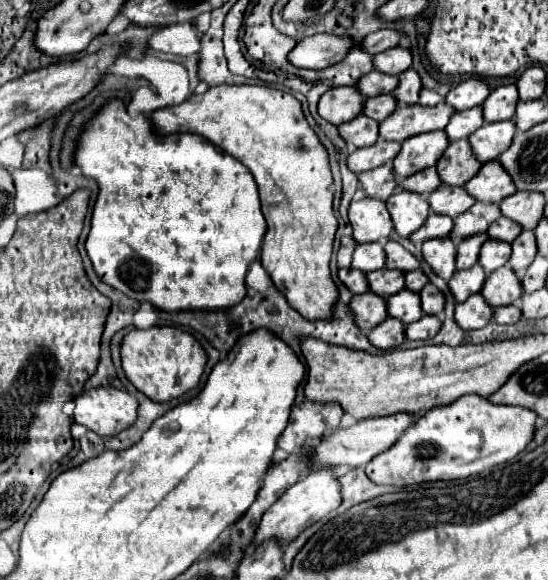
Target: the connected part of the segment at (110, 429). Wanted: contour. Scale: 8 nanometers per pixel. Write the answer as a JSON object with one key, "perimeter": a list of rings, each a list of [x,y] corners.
{"perimeter":[[[97,387],[91,391],[85,391],[75,399],[75,413],[73,413],[75,423],[81,423],[89,431],[97,433],[99,437],[115,437],[117,433],[129,429],[135,419],[137,419],[137,401],[115,387]]]}

